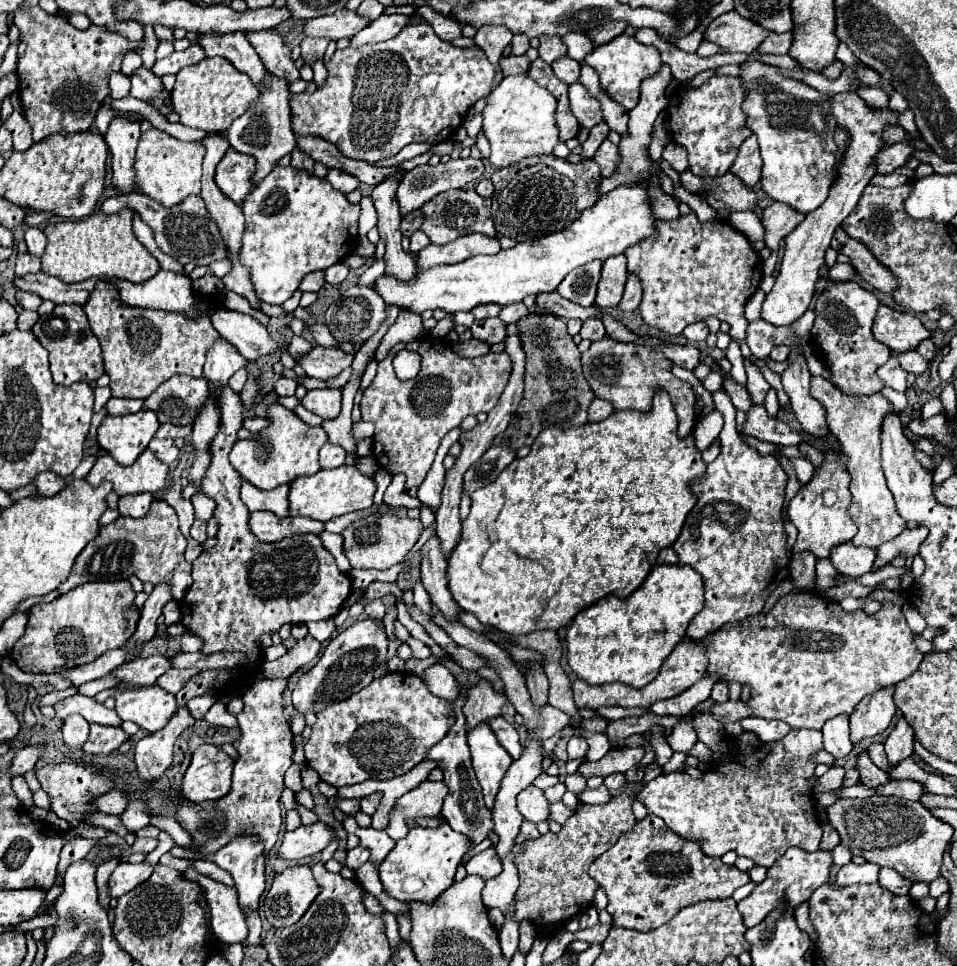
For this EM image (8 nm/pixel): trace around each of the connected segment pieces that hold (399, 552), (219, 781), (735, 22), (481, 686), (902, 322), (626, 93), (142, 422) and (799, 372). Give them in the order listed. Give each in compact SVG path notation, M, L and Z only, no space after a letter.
M377 512L373 516L361 518L353 524L349 524L341 536L343 536L343 552L349 558L353 568L375 568L375 570L387 570L393 564L399 564L407 552L415 546L419 534L423 530L421 520L411 518L399 518L393 512Z
M199 746L183 778L183 794L191 802L219 800L231 788L233 758L217 746Z
M735 10L717 16L705 30L705 40L711 40L727 52L755 52L755 48L769 36L757 22L739 16Z
M481 680L475 688L467 692L467 702L463 706L467 730L475 728L481 722L489 722L491 718L501 716L501 708L505 702L507 698L503 694L497 694L487 680Z
M881 306L875 316L873 336L889 346L895 354L901 354L907 350L915 350L923 340L931 338L931 332L921 324L917 316Z
M621 34L617 38L613 38L607 44L597 46L587 58L585 62L597 70L599 74L599 82L601 82L601 90L613 98L617 104L621 104L627 112L633 110L639 102L639 94L641 94L641 82L645 78L651 78L653 74L657 74L661 70L661 56L659 50L655 46L645 46L641 42L637 42L633 36Z
M151 410L129 416L105 416L97 428L97 442L119 464L129 466L147 448L157 428L159 422Z
M791 348L789 360L791 360L791 366L783 372L781 380L791 402L791 410L803 432L814 437L827 436L829 428L826 422L826 412L823 406L809 394L811 374L807 370L805 358L797 352L797 348Z

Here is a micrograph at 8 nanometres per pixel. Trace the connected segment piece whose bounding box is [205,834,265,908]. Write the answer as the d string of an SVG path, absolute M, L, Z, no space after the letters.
M251 834L237 836L215 854L205 856L205 860L213 860L219 868L227 870L233 876L241 906L259 906L259 898L265 890L265 856L263 842L259 838L253 838Z

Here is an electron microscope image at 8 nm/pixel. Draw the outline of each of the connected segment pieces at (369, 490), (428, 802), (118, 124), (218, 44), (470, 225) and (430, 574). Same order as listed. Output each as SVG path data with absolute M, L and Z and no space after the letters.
M343 464L339 468L331 470L319 470L313 476L301 476L291 482L289 492L289 514L291 516L307 516L313 520L327 522L335 516L343 516L349 512L365 510L373 506L373 494L375 494L375 480L371 476L365 476L359 472L355 464Z
M423 782L415 790L403 794L391 816L389 816L389 826L387 834L393 840L401 840L407 836L407 820L417 818L417 816L439 816L441 804L447 796L447 786L445 782Z
M115 118L109 126L109 132L105 134L105 142L111 150L111 184L119 190L119 194L137 192L133 160L139 136L139 122L131 122L127 118Z
M243 32L199 34L195 44L199 44L207 56L223 56L223 58L231 60L241 72L245 72L253 80L255 86L257 86L257 82L261 82L269 74L267 68L263 66L263 62L259 60L259 54L247 42Z
M461 188L461 190L447 190L437 194L433 200L429 200L421 212L423 212L423 224L421 230L431 238L433 244L449 244L457 240L459 236L481 232L487 236L495 236L495 226L491 218L491 198L479 196L473 188Z
M433 534L423 544L421 556L423 556L423 560L421 560L421 582L423 582L425 590L429 592L433 604L439 606L439 610L449 620L457 620L457 612L461 608L455 604L455 600L451 598L451 592L447 588L447 576L445 576L447 558L439 550L439 538L437 538L437 534Z

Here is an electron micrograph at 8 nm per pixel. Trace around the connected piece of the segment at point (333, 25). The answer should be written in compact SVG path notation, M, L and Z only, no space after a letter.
M343 8L331 16L319 16L319 18L307 20L305 34L307 36L327 36L331 40L339 40L339 38L355 36L359 30L363 30L363 26L369 26L369 24L371 24L369 18L363 18L357 12Z

